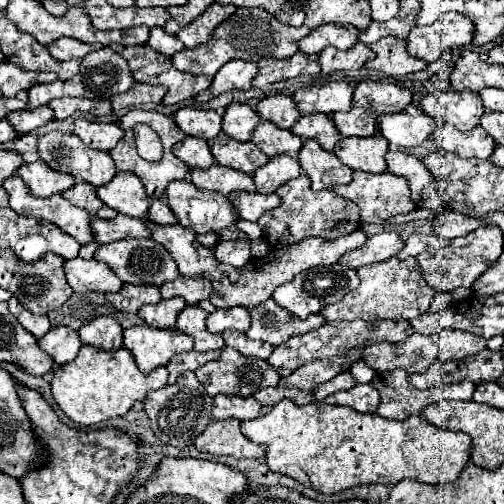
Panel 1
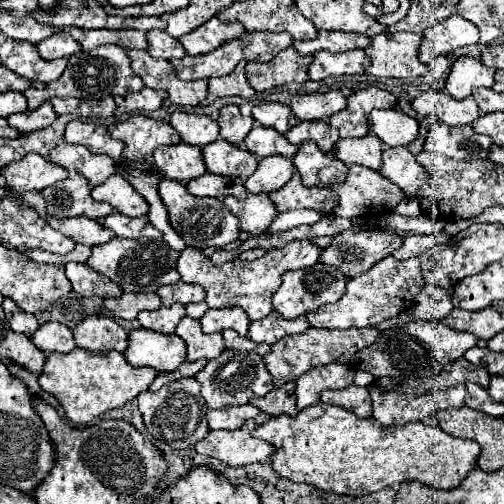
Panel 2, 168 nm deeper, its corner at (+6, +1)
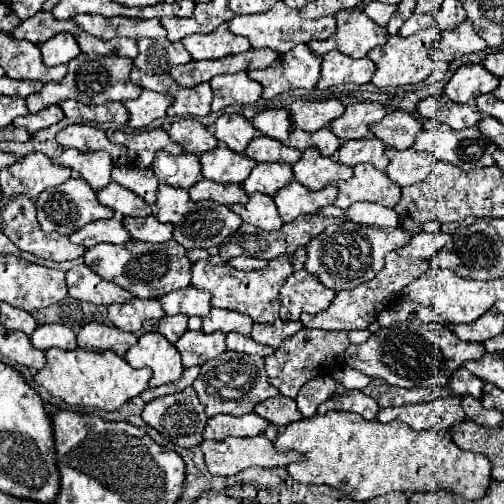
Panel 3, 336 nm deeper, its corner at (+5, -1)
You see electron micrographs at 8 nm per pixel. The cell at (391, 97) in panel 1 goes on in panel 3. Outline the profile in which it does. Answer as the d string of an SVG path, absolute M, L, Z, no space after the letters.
M358 102L346 106L346 112L330 124L330 130L342 140L362 140L370 134L370 124L386 116L386 108L378 102Z

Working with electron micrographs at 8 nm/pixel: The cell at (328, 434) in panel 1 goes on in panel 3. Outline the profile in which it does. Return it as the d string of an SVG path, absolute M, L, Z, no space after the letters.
M326 412L314 414L312 418L302 418L284 428L274 440L274 448L280 452L296 450L306 460L292 462L286 466L288 476L300 484L328 484L352 500L370 500L388 492L436 492L446 490L458 494L468 500L478 500L486 494L486 486L490 484L490 460L478 452L466 452L458 448L450 436L450 432L424 430L416 432L410 426L394 420L390 424L380 424L376 420L364 420L354 412Z

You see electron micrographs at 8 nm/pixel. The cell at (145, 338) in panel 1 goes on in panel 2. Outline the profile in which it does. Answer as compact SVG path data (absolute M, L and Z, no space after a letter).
M137 328L129 334L125 358L131 366L151 366L159 372L173 372L185 362L185 342L177 334Z

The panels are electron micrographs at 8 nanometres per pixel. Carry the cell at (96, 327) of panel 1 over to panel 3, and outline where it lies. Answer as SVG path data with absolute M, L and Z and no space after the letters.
M90 322L78 332L78 346L86 350L112 350L118 356L124 356L130 346L136 344L136 336L132 332L124 332L116 326Z

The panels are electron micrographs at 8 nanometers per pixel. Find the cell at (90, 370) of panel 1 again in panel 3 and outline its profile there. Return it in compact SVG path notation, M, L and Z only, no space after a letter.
M52 348L46 352L46 366L36 372L34 382L38 386L44 386L52 396L62 398L70 406L114 412L130 398L140 396L148 388L150 378L152 378L150 370L132 368L124 358L120 358L110 350L90 352L90 350L76 348L72 352L64 352L64 350Z

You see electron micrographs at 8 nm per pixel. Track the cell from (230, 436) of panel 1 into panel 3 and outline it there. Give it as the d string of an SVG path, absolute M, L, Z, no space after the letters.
M264 434L250 438L226 438L222 442L204 440L200 448L208 470L222 476L238 474L250 466L284 468L290 462L302 460L298 452L276 452Z

